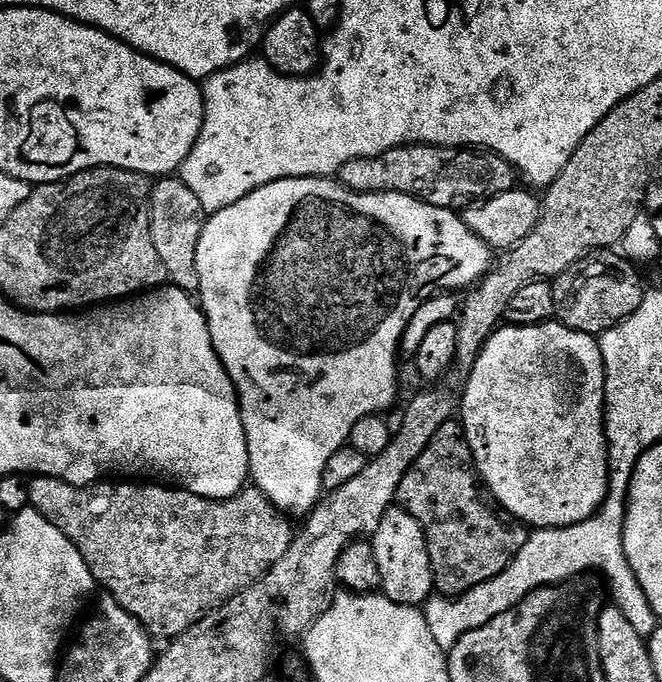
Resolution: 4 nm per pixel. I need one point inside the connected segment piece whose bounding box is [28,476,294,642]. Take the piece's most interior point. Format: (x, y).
(170, 558)

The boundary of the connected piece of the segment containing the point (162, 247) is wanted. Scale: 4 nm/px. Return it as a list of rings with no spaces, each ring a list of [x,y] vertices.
[[[160,178],[155,181],[150,197],[150,234],[162,266],[166,266],[169,281],[175,287],[189,294],[199,293],[200,279],[196,273],[198,238],[206,223],[206,213],[202,202],[194,195],[194,190],[179,178]]]

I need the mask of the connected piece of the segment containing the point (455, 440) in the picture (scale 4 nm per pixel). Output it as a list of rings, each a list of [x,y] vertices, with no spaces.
[[[459,419],[447,420],[430,438],[430,446],[422,450],[418,462],[406,470],[402,486],[398,486],[396,504],[404,508],[425,532],[431,560],[435,591],[453,598],[490,582],[526,546],[529,529],[517,516],[509,516],[501,508],[476,471],[476,463]]]

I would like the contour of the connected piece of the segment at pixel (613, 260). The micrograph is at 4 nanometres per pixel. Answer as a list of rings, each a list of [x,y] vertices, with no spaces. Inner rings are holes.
[[[601,250],[584,257],[570,270],[566,270],[561,276],[557,276],[552,289],[554,290],[555,319],[575,332],[585,332],[594,337],[599,337],[601,332],[610,330],[623,320],[628,320],[638,306],[642,306],[646,285],[640,281],[641,270],[628,257],[616,250]]]

